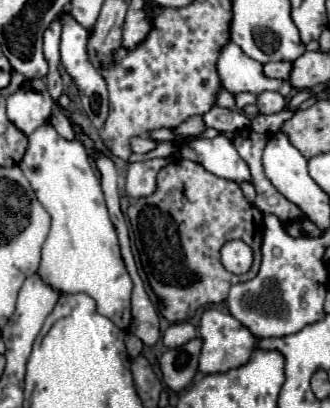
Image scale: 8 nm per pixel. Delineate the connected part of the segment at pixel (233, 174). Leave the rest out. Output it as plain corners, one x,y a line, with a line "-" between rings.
217,135
215,139
195,139
183,143
179,155
183,159
203,165
209,173
221,179
229,179
235,183
251,181
249,165
239,157
233,143
225,135

